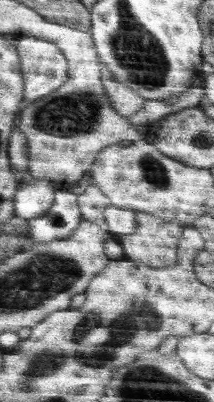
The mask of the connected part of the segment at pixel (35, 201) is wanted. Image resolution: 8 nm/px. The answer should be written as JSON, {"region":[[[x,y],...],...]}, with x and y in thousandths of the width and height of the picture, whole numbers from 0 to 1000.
{"region":[[[103,448],[75,500],[93,505],[75,512],[84,537],[131,547],[201,537],[252,505],[257,473],[252,460],[220,448],[182,448],[154,458]]]}

